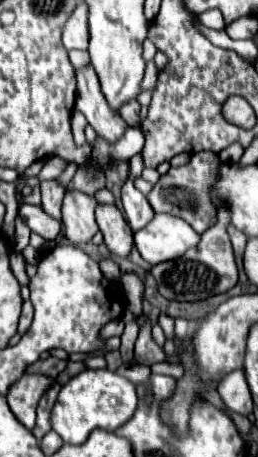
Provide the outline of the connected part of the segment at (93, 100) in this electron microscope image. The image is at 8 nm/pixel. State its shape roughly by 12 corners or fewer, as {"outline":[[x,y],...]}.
{"outline":[[92,65],[76,71],[76,109],[108,143],[128,129]]}

